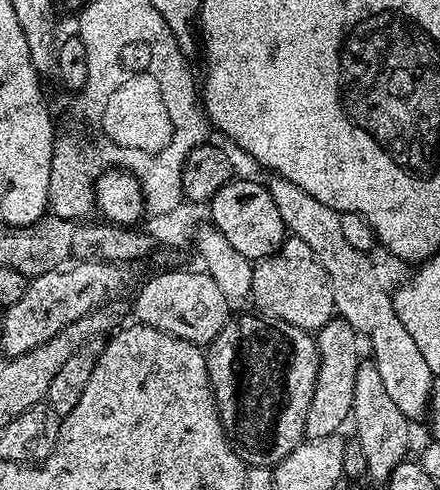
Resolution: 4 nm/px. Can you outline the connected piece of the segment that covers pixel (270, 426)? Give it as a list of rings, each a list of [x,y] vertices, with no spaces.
[[[264,313],[252,314],[234,314],[225,322],[223,329],[219,329],[212,343],[208,344],[205,364],[221,424],[225,426],[237,456],[249,467],[273,467],[305,439],[307,409],[311,409],[311,393],[315,393],[319,367],[317,340],[310,332],[287,325],[287,321],[279,321]]]

